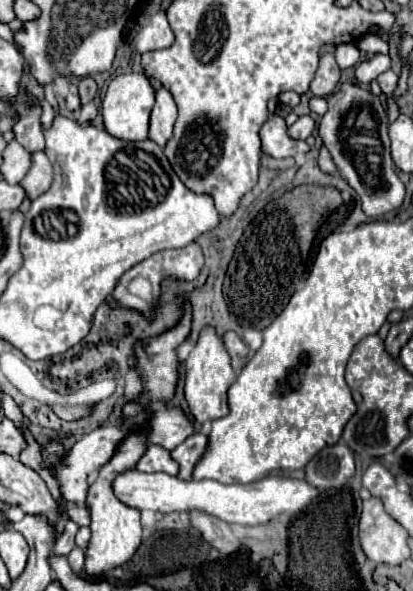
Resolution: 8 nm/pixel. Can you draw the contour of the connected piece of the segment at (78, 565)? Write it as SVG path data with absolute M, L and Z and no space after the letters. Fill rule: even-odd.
M73 548L71 550L71 554L67 556L69 558L69 564L71 564L71 568L79 574L79 572L83 572L83 560L85 560L85 552L81 550L81 548Z

